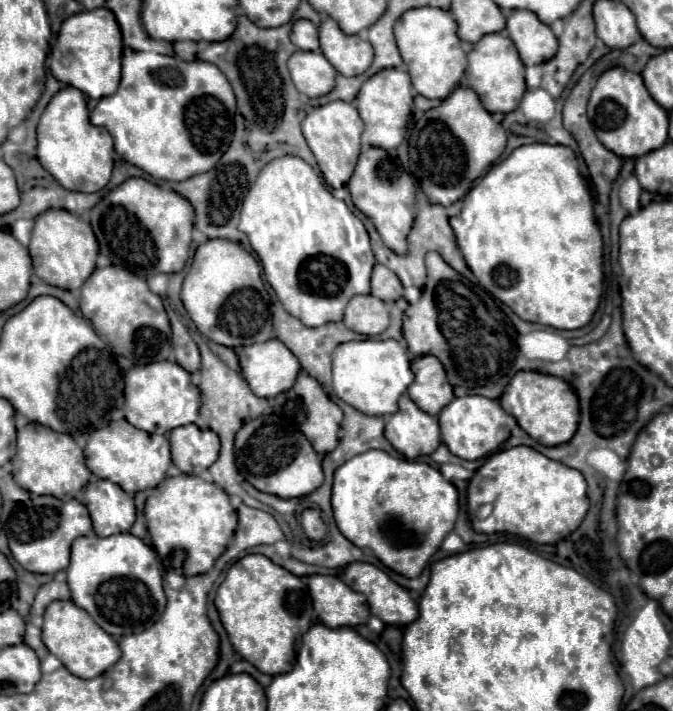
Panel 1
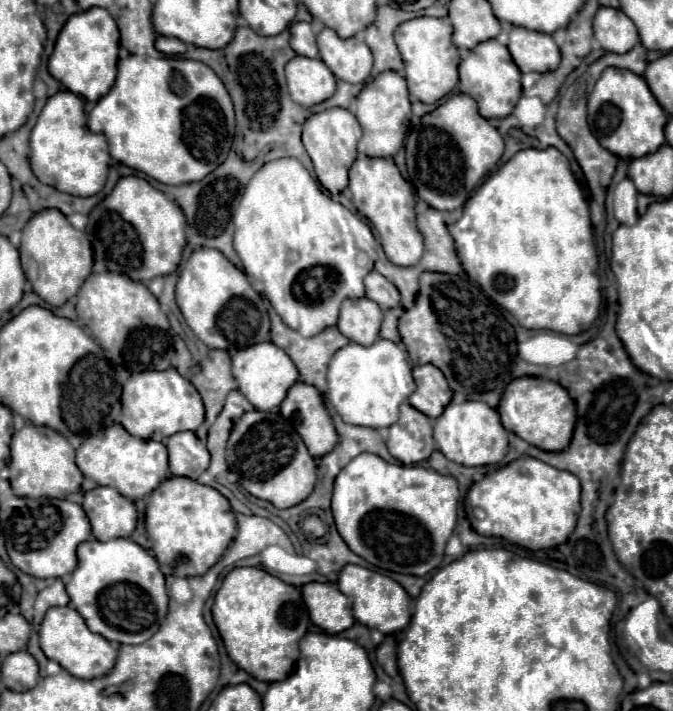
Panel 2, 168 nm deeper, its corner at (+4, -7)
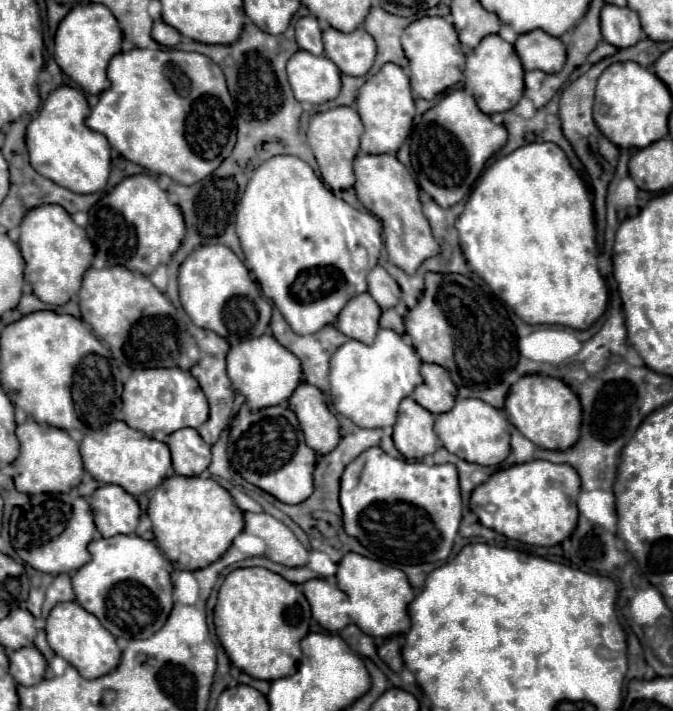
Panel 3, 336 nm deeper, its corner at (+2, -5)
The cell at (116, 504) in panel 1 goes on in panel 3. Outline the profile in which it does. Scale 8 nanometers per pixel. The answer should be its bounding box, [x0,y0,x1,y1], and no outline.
[91,485,139,537]

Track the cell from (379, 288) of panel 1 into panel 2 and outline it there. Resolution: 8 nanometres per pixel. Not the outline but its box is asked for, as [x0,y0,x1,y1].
[365,271,399,311]

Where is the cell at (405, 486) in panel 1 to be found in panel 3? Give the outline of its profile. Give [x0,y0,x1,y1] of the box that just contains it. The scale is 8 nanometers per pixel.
[341,447,461,561]

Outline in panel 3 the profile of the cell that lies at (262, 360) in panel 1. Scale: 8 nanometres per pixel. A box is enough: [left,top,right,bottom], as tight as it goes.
[227,333,301,411]

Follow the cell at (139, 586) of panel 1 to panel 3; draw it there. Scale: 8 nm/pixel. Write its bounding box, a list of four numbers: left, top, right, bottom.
[73,535,173,639]

